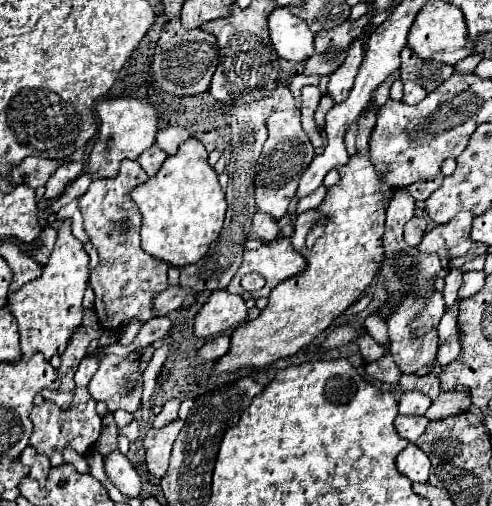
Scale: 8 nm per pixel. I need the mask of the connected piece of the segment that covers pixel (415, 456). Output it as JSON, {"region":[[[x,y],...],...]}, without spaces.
{"region":[[[408,444],[402,454],[396,458],[396,466],[400,474],[410,478],[412,482],[428,482],[430,460],[428,456],[414,444]]]}

